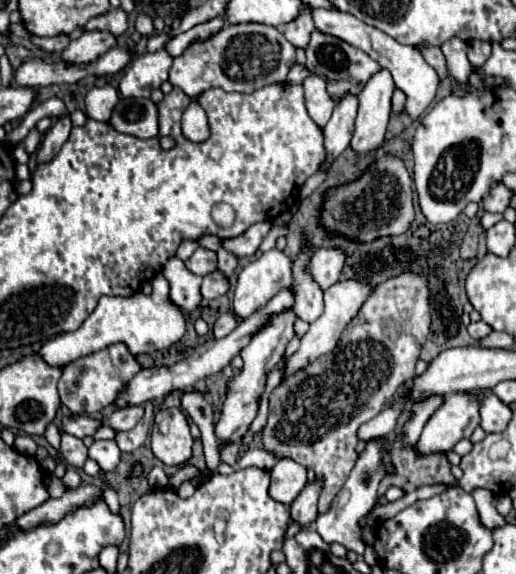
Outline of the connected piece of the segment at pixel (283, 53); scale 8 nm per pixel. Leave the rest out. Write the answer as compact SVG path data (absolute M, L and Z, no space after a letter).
M260 23L226 25L212 37L190 43L186 51L174 59L168 81L190 97L196 97L212 87L220 87L224 91L254 93L266 85L286 83L286 75L294 63L296 47L284 37L280 29Z

